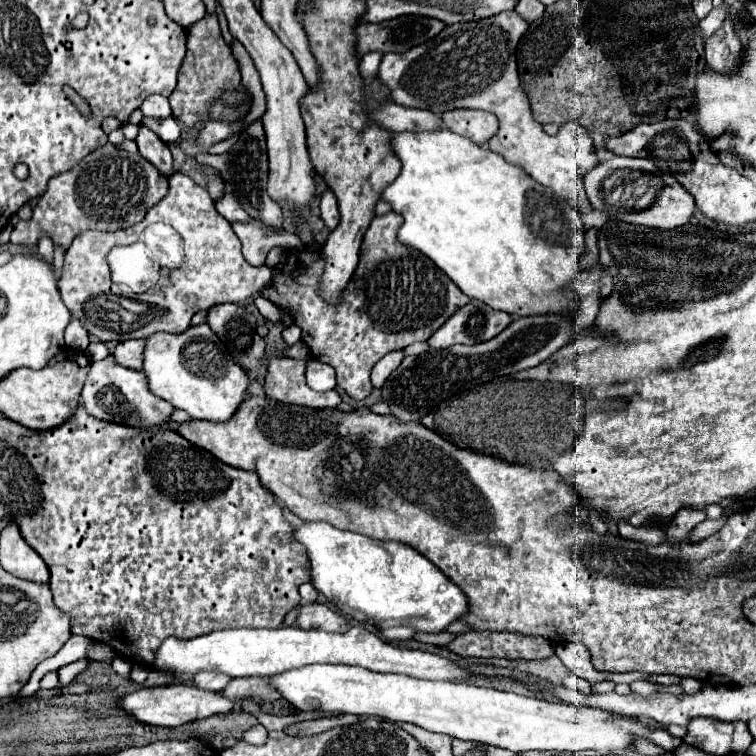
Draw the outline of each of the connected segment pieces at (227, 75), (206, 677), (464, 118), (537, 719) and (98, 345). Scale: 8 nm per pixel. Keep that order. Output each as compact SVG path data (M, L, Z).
M217 16L201 18L187 32L189 32L187 34L187 56L181 64L179 84L173 90L173 94L169 96L173 116L179 118L181 122L185 122L185 126L189 126L189 128L193 128L193 126L197 126L197 122L203 122L203 120L209 120L209 118L235 120L237 116L241 116L241 112L221 106L219 94L221 94L223 88L225 90L229 90L229 88L235 90L237 86L241 86L239 64L233 58L229 46L221 38Z
M199 672L199 674L193 676L191 686L197 686L197 688L201 688L201 690L219 692L221 688L225 688L225 684L227 684L229 680L231 680L229 676L219 674L219 672Z
M449 110L443 114L443 124L479 146L497 134L497 116L483 110Z
M309 664L269 678L269 684L297 710L309 712L345 712L359 716L379 716L391 722L411 722L429 732L443 732L451 738L483 742L513 752L527 750L601 750L611 752L629 748L629 732L643 736L665 750L681 744L667 730L647 730L637 720L615 718L601 708L549 704L545 700L479 688L461 682L431 682L403 674L377 674L361 666Z
M91 342L89 348L85 350L85 354L89 356L89 360L103 360L109 356L109 350L103 342Z

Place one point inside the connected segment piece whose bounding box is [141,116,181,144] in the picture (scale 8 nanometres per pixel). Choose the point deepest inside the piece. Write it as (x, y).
(167, 129)

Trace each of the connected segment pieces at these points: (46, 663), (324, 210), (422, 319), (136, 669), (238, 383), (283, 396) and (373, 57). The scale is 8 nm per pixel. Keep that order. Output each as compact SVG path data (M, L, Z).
M71 636L71 638L67 640L67 644L65 644L53 658L43 660L43 662L33 670L29 682L21 688L19 696L31 696L33 692L37 692L37 690L39 690L39 680L41 680L47 672L59 670L59 668L65 666L65 664L71 664L71 662L75 662L75 660L85 658L85 654L87 654L87 650L89 650L91 644L93 644L93 640L89 640L89 638L85 638L85 636Z
M327 190L321 198L321 218L329 230L335 230L339 224L339 208L337 208L337 198L331 190Z
M395 212L373 218L371 226L363 236L359 266L343 292L341 304L337 306L329 306L317 296L315 284L321 276L321 254L309 252L305 248L291 250L287 260L273 268L271 284L265 290L261 290L261 296L275 302L279 308L295 312L295 324L303 330L301 338L311 348L311 356L323 364L333 366L337 374L337 386L343 388L355 400L363 400L373 390L369 372L377 360L381 360L387 352L403 350L413 342L429 340L445 324L445 320L449 320L449 316L457 312L457 308L469 304L471 300L427 256L397 242L397 230L401 228L401 224L403 220Z
M133 665L131 668L130 679L137 685L143 686L148 674L149 668L143 665Z
M209 324L191 326L181 334L155 332L145 338L143 356L143 372L147 376L149 392L167 400L175 408L185 410L191 418L225 422L245 398L249 378L241 366L233 364Z
M273 356L269 360L267 378L265 378L265 396L297 406L309 408L337 408L341 396L337 390L315 392L307 386L305 380L305 362L289 356Z
M369 52L369 56L361 58L361 62L359 62L359 72L361 72L361 76L363 76L365 86L369 86L369 82L375 78L375 72L377 72L379 62L381 62L381 54L377 54L377 52L375 52L375 54Z

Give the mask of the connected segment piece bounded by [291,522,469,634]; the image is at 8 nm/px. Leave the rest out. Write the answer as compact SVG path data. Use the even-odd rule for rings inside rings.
M303 522L291 534L305 546L311 584L343 614L377 628L411 626L415 632L439 634L465 614L469 598L425 556L401 542L381 542L345 532L325 522Z

